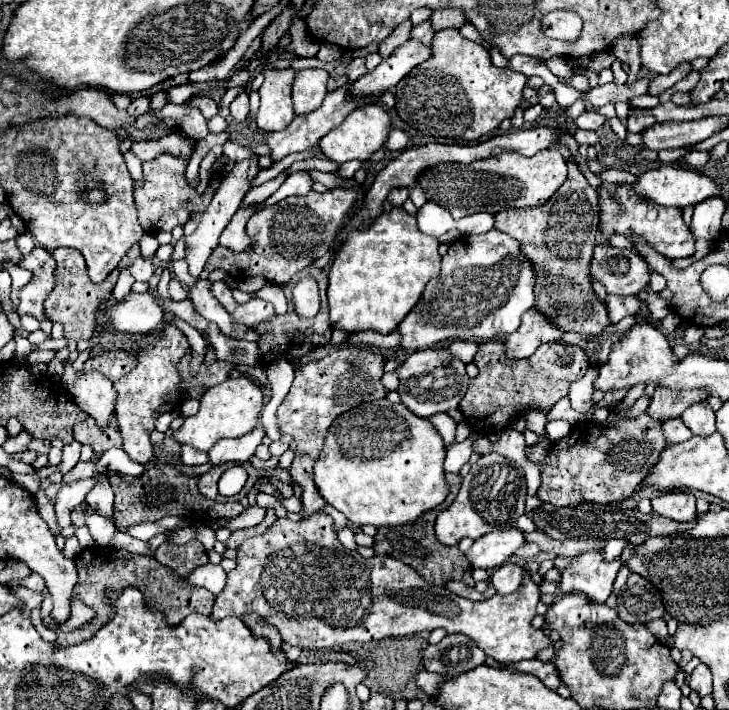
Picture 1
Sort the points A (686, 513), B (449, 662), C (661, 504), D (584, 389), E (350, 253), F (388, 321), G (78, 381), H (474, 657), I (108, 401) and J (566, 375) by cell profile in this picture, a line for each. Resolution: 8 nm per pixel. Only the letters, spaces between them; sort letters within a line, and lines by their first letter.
A C
B H
D
E F
G I
J

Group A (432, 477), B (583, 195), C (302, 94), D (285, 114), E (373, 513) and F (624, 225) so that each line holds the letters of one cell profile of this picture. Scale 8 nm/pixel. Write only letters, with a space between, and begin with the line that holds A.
A E
B
C
D
F

